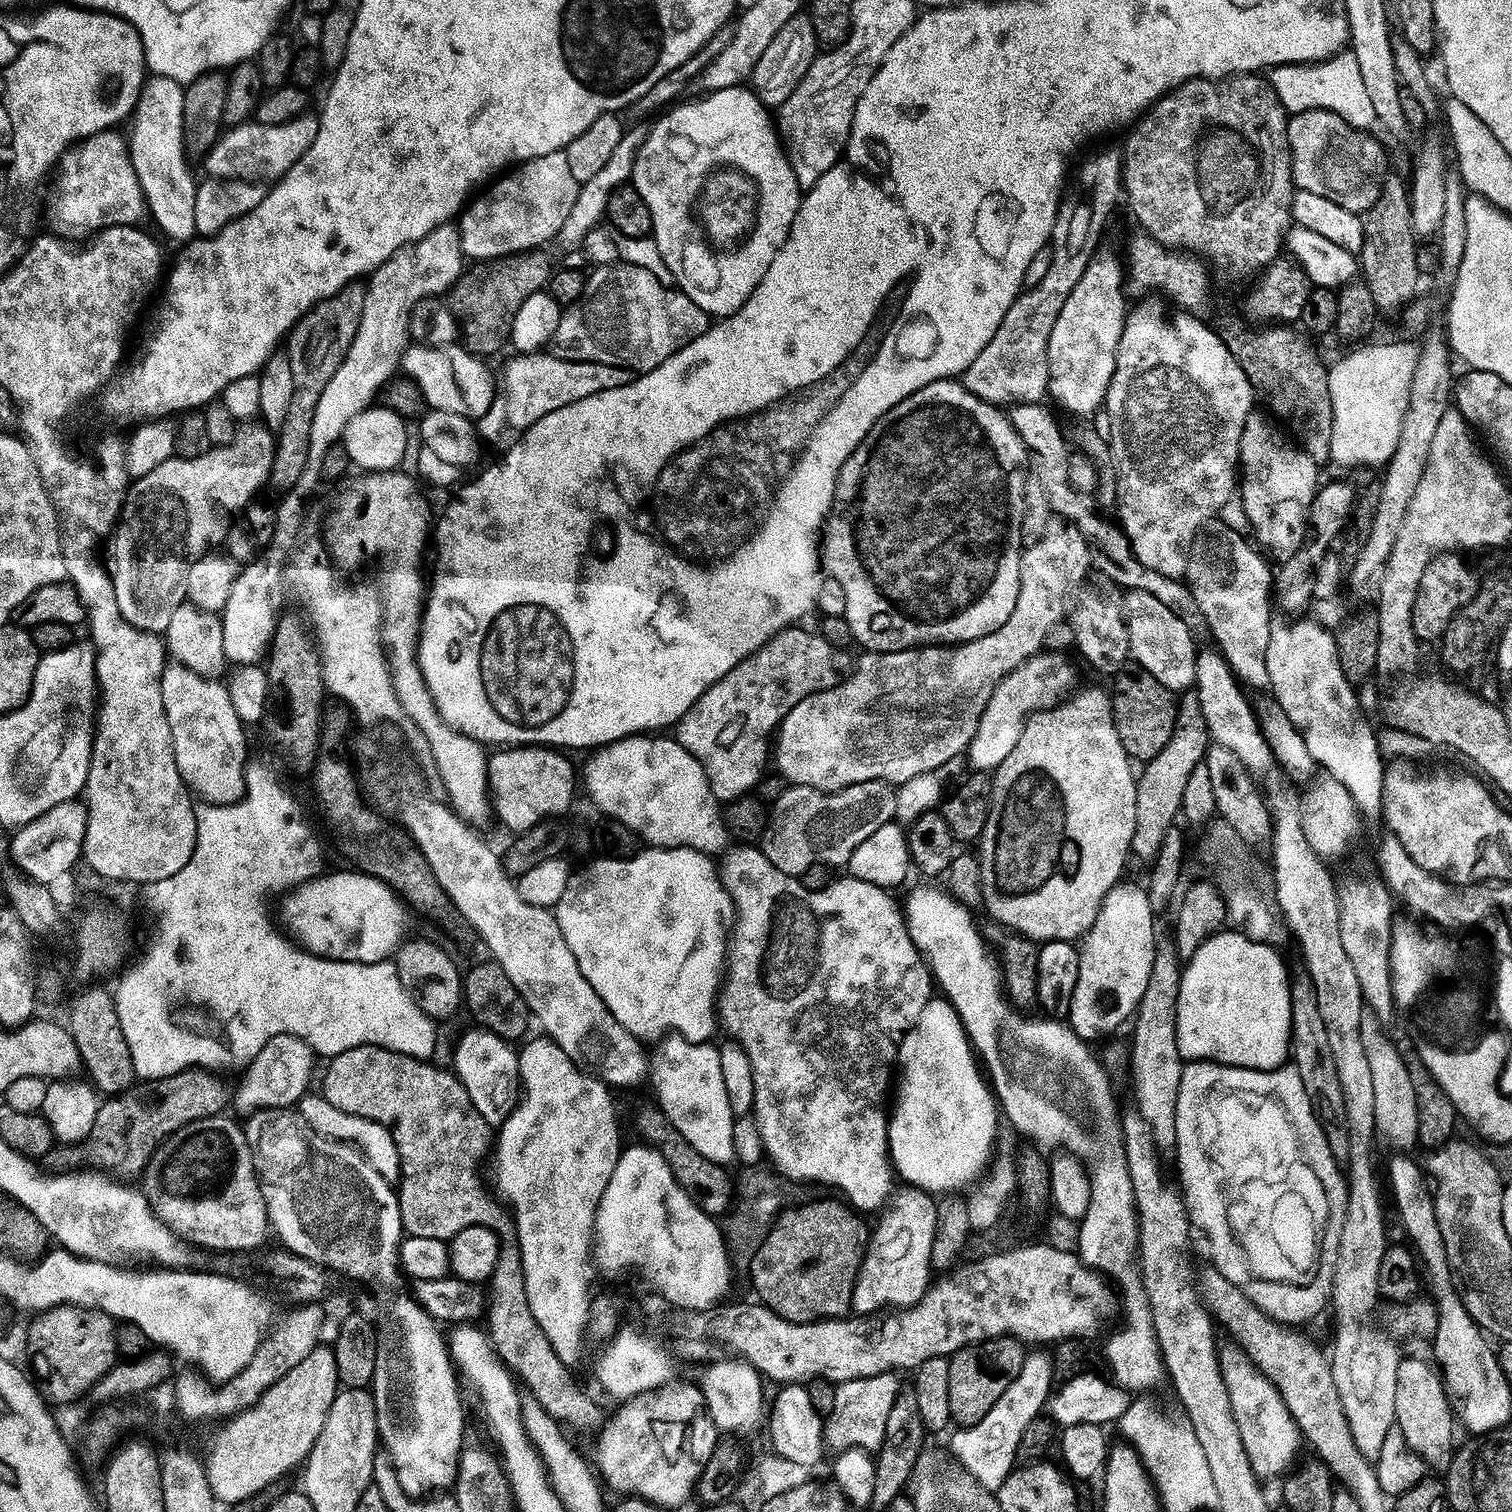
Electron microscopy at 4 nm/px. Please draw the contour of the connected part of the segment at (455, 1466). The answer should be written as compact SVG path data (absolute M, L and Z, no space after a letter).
M411 1295L392 1296L388 1300L388 1317L384 1320L384 1328L379 1329L378 1339L376 1342L376 1357L374 1358L374 1378L370 1385L370 1391L373 1396L374 1406L376 1407L377 1434L379 1443L386 1449L386 1455L396 1467L398 1480L402 1482L402 1490L406 1490L408 1496L417 1498L425 1494L435 1493L437 1490L448 1490L453 1487L456 1481L456 1472L459 1470L460 1451L466 1444L464 1439L464 1404L460 1401L460 1384L457 1369L454 1367L454 1361L450 1355L450 1344L440 1333L441 1325L435 1318L427 1312Z

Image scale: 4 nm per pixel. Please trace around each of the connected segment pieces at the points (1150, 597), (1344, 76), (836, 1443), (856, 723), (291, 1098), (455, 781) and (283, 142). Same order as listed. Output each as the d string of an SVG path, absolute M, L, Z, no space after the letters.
M1132 588L1125 591L1122 596L1122 607L1124 610L1124 625L1128 628L1128 650L1131 659L1135 661L1141 668L1145 668L1154 678L1158 678L1158 682L1162 682L1162 686L1166 686L1168 691L1173 694L1183 693L1185 690L1191 689L1196 683L1196 657L1198 655L1198 647L1192 641L1192 632L1189 625L1174 610L1170 610L1170 606L1166 606L1162 602L1158 602L1158 598L1154 598L1154 594L1150 594L1141 588Z
M1341 50L1326 60L1275 65L1267 73L1266 79L1278 94L1284 111L1289 114L1321 108L1338 114L1353 128L1368 130L1371 129L1371 124L1374 124L1372 103L1362 82L1362 74L1358 71L1358 62L1351 50Z
M883 1372L870 1378L852 1379L836 1386L835 1403L825 1417L822 1439L830 1444L832 1451L839 1452L850 1448L863 1448L866 1451L877 1451L884 1438L886 1421L892 1404L902 1384L892 1372Z
M1064 522L1060 525L1062 525L1061 528L1053 527L1047 531L1036 545L1030 545L1021 551L1020 589L1018 590L1016 605L1010 614L1010 618L1006 618L1006 622L1002 626L998 626L996 632L991 632L977 640L971 640L965 644L957 644L955 646L921 646L919 648L907 648L905 652L865 651L863 653L864 657L860 660L860 669L853 676L848 676L845 680L843 677L834 687L827 688L821 692L815 692L806 698L802 698L784 715L784 719L780 721L778 731L774 736L774 764L776 760L777 768L775 768L775 771L789 785L801 784L802 786L816 788L819 792L829 793L838 792L841 788L852 788L853 786L857 786L856 784L868 784L871 780L885 780L886 783L892 784L891 786L899 786L904 782L908 782L916 774L935 772L942 769L941 767L947 760L954 759L960 751L963 753L969 747L971 740L978 730L979 719L982 718L982 712L990 700L991 692L998 686L999 680L1006 675L1010 675L1018 665L1025 663L1045 647L1045 640L1050 628L1065 619L1066 604L1064 608L1064 595L1068 591L1070 591L1069 593L1073 591L1072 584L1077 583L1076 585L1079 585L1085 579L1085 577L1083 578L1084 571L1087 570L1088 563L1092 560L1091 554L1088 553L1088 548L1090 549L1089 541L1081 536L1073 528L1072 524Z
M278 1034L274 1038L270 1038L270 1042L266 1042L266 1046L262 1046L262 1050L258 1050L258 1054L246 1065L248 1077L240 1084L240 1089L235 1089L234 1095L231 1097L230 1104L234 1109L237 1108L244 1118L252 1115L254 1112L260 1112L264 1108L291 1108L299 1105L300 1099L309 1091L308 1083L312 1080L312 1067L318 1063L318 1057L312 1051L311 1044L307 1044L302 1038L298 1038L294 1034Z
M404 660L400 669L394 672L396 691L405 711L416 720L417 726L424 732L427 740L427 751L432 751L432 760L436 763L436 772L448 791L447 803L461 820L473 825L481 826L494 812L490 803L490 787L488 780L488 757L485 745L467 736L451 724L441 720L439 712L434 707L432 693L428 691L421 669L412 660Z
M305 114L284 124L245 122L229 127L204 156L202 165L208 171L205 173L222 180L275 182L302 158L302 154L306 154L306 150L310 150L310 142L314 142L319 125L320 121L315 115Z

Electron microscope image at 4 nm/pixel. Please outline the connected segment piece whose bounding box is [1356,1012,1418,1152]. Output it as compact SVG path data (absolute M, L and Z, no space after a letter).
M1371 1012L1360 1017L1356 1033L1357 1045L1366 1053L1370 1067L1374 1095L1374 1122L1377 1135L1384 1138L1398 1152L1410 1150L1418 1142L1417 1098L1410 1083L1409 1071L1406 1070L1403 1053L1384 1034L1379 1017Z

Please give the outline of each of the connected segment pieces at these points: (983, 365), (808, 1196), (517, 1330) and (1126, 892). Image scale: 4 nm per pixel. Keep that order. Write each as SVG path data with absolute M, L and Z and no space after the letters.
M1104 148L1093 156L1088 156L1080 164L1076 172L1076 185L1060 197L1060 203L1056 205L1056 221L1052 227L1050 244L1052 249L1052 261L1050 270L1046 270L1046 278L1042 282L1031 285L1027 290L1021 291L1016 300L1006 310L998 330L994 330L994 338L986 342L986 346L970 362L970 366L962 374L962 383L969 392L973 392L979 400L987 404L997 406L1013 406L1018 404L1038 404L1045 399L1048 390L1048 343L1050 342L1050 330L1054 330L1054 322L1059 318L1062 306L1066 306L1066 298L1070 298L1070 290L1082 278L1086 266L1096 255L1101 247L1100 235L1116 208L1116 203L1122 200L1122 156L1119 151L1112 148Z
M744 1166L739 1170L740 1177L737 1175L734 1180L734 1203L723 1217L722 1231L733 1261L748 1266L758 1254L762 1242L766 1242L773 1220L786 1208L817 1199L818 1192L811 1183L790 1180L768 1166Z
M363 1044L362 1046L352 1047L350 1050L343 1051L342 1054L333 1057L327 1064L329 1064L322 1082L321 1093L327 1098L332 1106L337 1106L338 1110L343 1110L350 1114L358 1114L360 1117L370 1118L372 1121L378 1122L380 1125L386 1125L392 1130L392 1137L395 1140L395 1145L398 1146L398 1154L400 1160L400 1175L401 1180L397 1187L397 1196L399 1198L400 1208L400 1220L404 1224L404 1232L408 1236L422 1237L422 1238L438 1238L445 1242L451 1241L453 1237L459 1234L464 1228L472 1227L474 1225L484 1225L486 1227L493 1228L495 1232L501 1238L502 1249L501 1257L498 1259L496 1274L497 1277L501 1277L504 1280L510 1279L510 1292L502 1292L498 1296L498 1301L493 1301L493 1304L487 1309L486 1319L488 1318L488 1329L489 1343L493 1346L493 1351L497 1354L497 1357L519 1378L519 1381L523 1382L528 1386L530 1392L529 1395L536 1399L539 1404L546 1410L548 1414L554 1417L559 1423L565 1424L567 1427L572 1426L574 1429L580 1432L592 1432L591 1434L597 1433L605 1423L606 1414L603 1413L599 1404L586 1392L584 1392L574 1380L573 1376L568 1373L571 1372L567 1365L564 1365L558 1358L556 1351L550 1346L549 1339L546 1338L546 1334L537 1322L537 1319L533 1316L533 1311L530 1310L529 1300L526 1298L525 1292L525 1280L524 1271L521 1268L521 1244L518 1242L517 1226L515 1220L511 1216L511 1213L505 1208L505 1205L488 1189L486 1190L482 1178L480 1176L480 1162L482 1158L491 1151L494 1142L494 1132L492 1127L487 1124L486 1120L480 1116L476 1110L470 1095L459 1081L453 1071L449 1069L442 1070L436 1066L432 1066L426 1060L419 1060L409 1055L394 1052L386 1048L378 1047L376 1044Z
M1122 880L1107 892L1079 951L1078 983L1066 1017L1069 1027L1081 1040L1098 1040L1135 1015L1148 984L1158 945L1154 919L1156 913L1141 885Z

